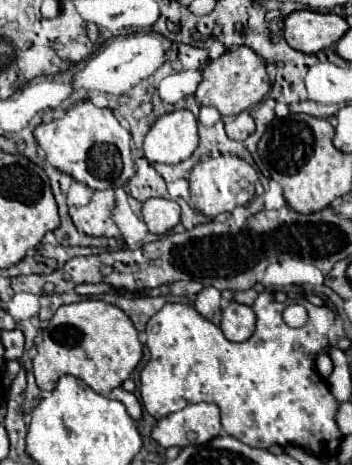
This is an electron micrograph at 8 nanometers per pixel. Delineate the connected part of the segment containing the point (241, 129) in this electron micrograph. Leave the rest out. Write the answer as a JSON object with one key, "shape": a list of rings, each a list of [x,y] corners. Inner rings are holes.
{"shape":[[[241,112],[241,114],[225,120],[225,130],[227,130],[229,138],[243,142],[255,130],[255,122],[249,116],[249,112]]]}

